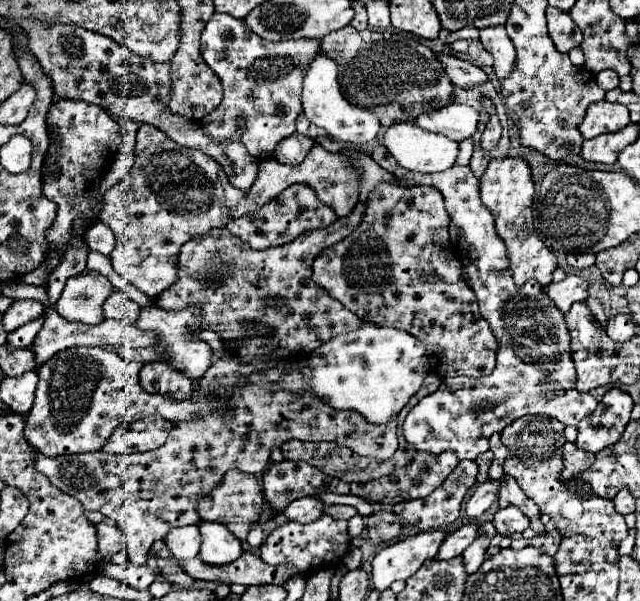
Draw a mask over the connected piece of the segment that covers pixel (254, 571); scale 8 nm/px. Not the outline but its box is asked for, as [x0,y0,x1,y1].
[152,541,296,585]

